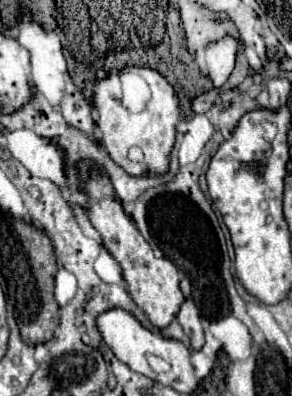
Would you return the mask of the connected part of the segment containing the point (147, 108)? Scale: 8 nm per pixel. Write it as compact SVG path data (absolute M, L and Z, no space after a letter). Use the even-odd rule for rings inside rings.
M124 66L122 70L108 74L94 82L94 110L96 110L96 124L102 132L102 144L106 146L110 158L120 164L128 174L140 176L146 172L166 172L168 170L168 154L176 140L176 124L180 120L180 106L178 94L174 86L154 68L150 66ZM130 148L140 148L144 158L142 162L132 162L128 158Z

